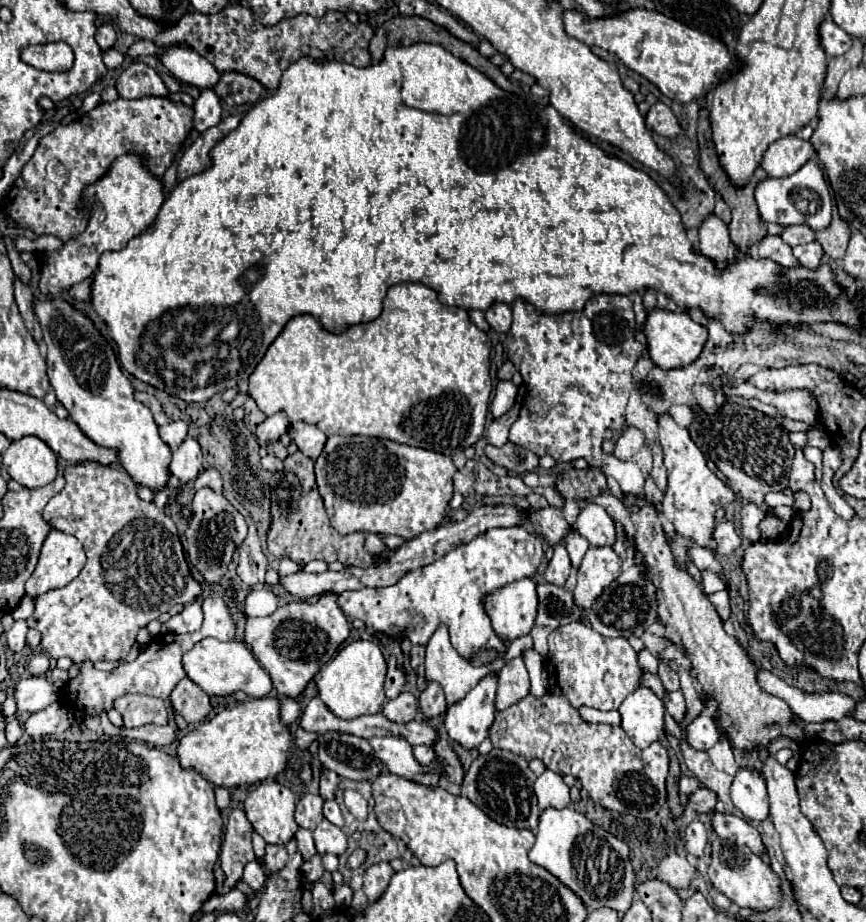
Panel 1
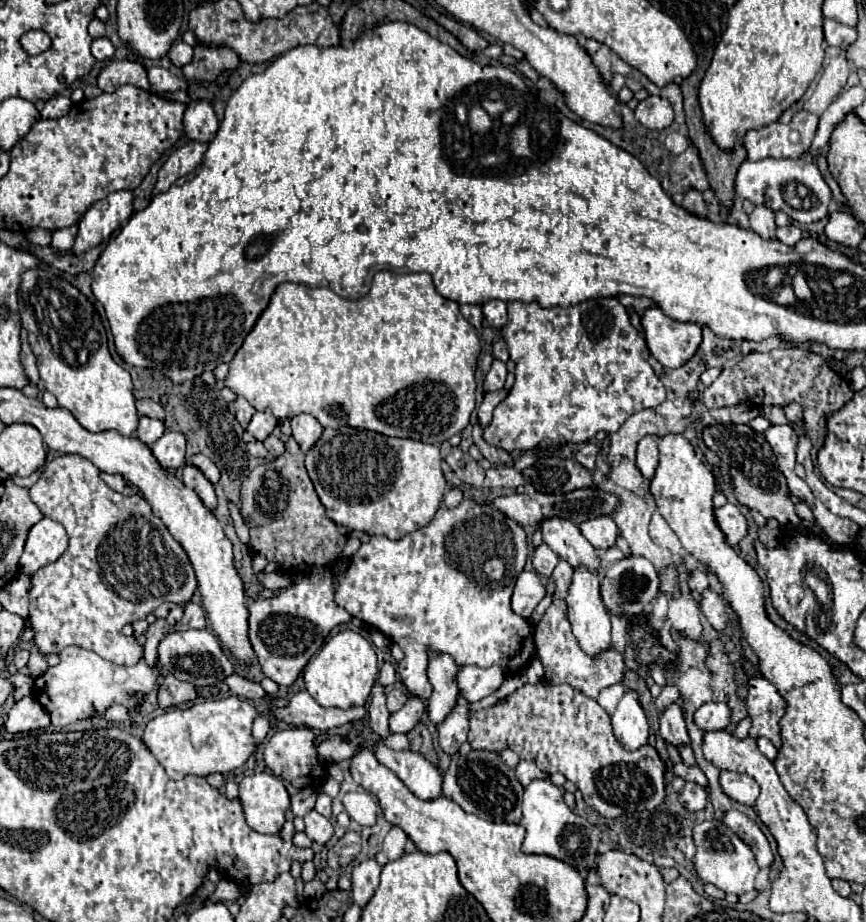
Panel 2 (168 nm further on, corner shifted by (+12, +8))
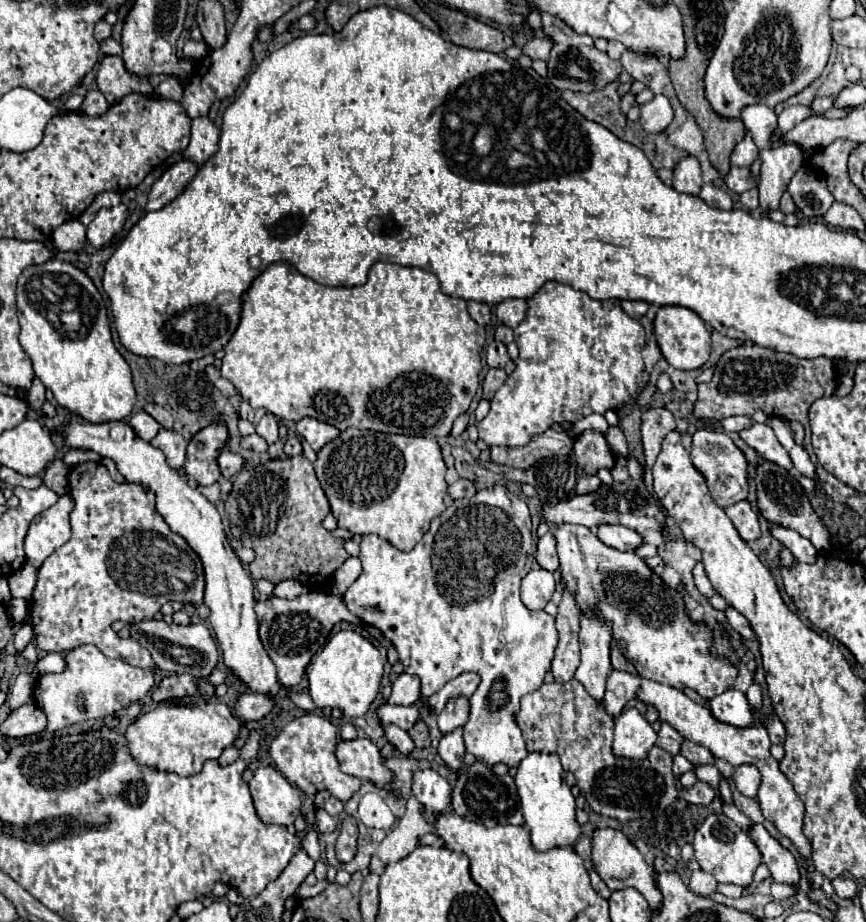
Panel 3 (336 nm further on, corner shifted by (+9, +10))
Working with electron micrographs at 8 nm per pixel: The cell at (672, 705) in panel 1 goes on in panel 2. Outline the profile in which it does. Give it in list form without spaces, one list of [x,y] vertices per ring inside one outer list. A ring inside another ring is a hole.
[[[679,702],[669,704],[661,714],[659,714],[659,724],[661,724],[661,738],[673,746],[685,742],[689,744],[689,736],[685,730],[683,722],[683,710]]]

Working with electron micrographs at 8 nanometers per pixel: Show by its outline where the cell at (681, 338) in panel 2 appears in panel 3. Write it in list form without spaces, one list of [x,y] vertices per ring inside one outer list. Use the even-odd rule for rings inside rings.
[[[662,306],[654,318],[654,334],[662,356],[670,366],[678,370],[698,370],[706,364],[710,356],[710,330],[706,322],[690,308],[684,306]]]

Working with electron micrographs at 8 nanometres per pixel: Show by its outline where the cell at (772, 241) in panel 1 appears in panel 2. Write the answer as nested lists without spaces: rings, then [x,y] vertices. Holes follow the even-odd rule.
[[[755,206],[751,218],[751,230],[759,234],[763,240],[775,240],[775,214],[771,210],[765,210],[765,206]]]

